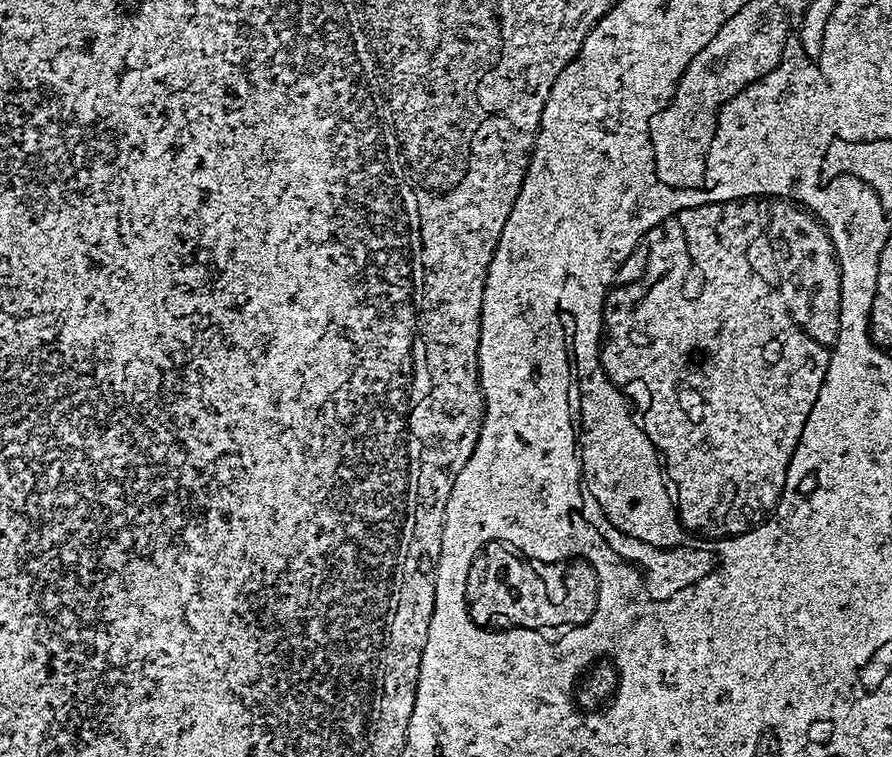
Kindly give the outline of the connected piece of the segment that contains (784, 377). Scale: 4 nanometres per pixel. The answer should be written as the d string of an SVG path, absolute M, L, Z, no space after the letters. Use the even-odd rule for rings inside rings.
M749 196L721 204L683 208L666 218L654 232L656 241L648 252L644 268L648 272L664 273L649 288L647 278L640 276L625 288L617 287L607 293L600 364L617 388L628 394L636 392L637 398L644 400L644 413L639 413L638 423L660 454L667 479L674 489L676 515L681 524L701 538L739 536L741 532L763 524L775 509L786 482L788 463L800 441L802 426L806 426L806 418L810 418L810 410L814 410L814 398L818 398L818 390L822 390L832 348L840 333L840 263L836 261L827 228L807 208L787 198ZM680 288L692 288L696 296L676 296Z

